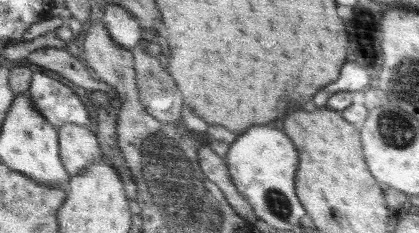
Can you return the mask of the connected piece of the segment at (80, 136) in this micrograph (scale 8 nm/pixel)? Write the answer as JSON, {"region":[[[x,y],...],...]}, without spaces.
{"region":[[[67,123],[59,127],[59,156],[70,177],[102,158],[95,132],[90,128]]]}

